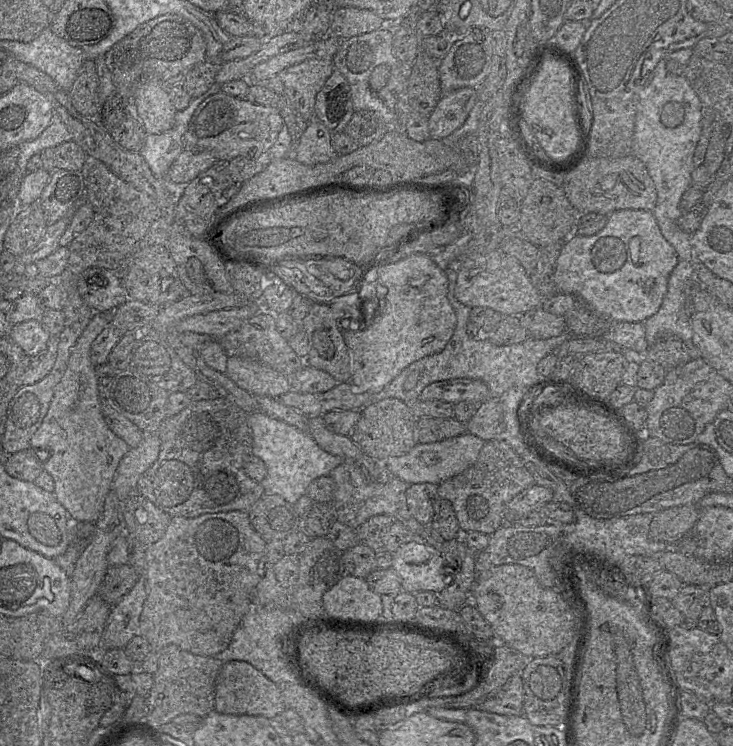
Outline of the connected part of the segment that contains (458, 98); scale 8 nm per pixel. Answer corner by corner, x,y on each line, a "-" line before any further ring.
464,87
443,93
429,115
431,138
443,139
460,128
478,101
478,90

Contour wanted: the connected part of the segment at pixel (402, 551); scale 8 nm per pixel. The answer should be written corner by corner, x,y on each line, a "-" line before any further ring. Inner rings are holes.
414,539
397,549
392,554
392,568
405,592
439,593
446,587
443,554
421,539

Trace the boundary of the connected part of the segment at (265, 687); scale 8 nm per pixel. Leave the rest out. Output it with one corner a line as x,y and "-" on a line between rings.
245,661
223,663
216,678
215,711
221,714
263,716
275,719
285,710
280,686

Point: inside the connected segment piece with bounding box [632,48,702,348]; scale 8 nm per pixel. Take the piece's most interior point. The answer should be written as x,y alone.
668,123

